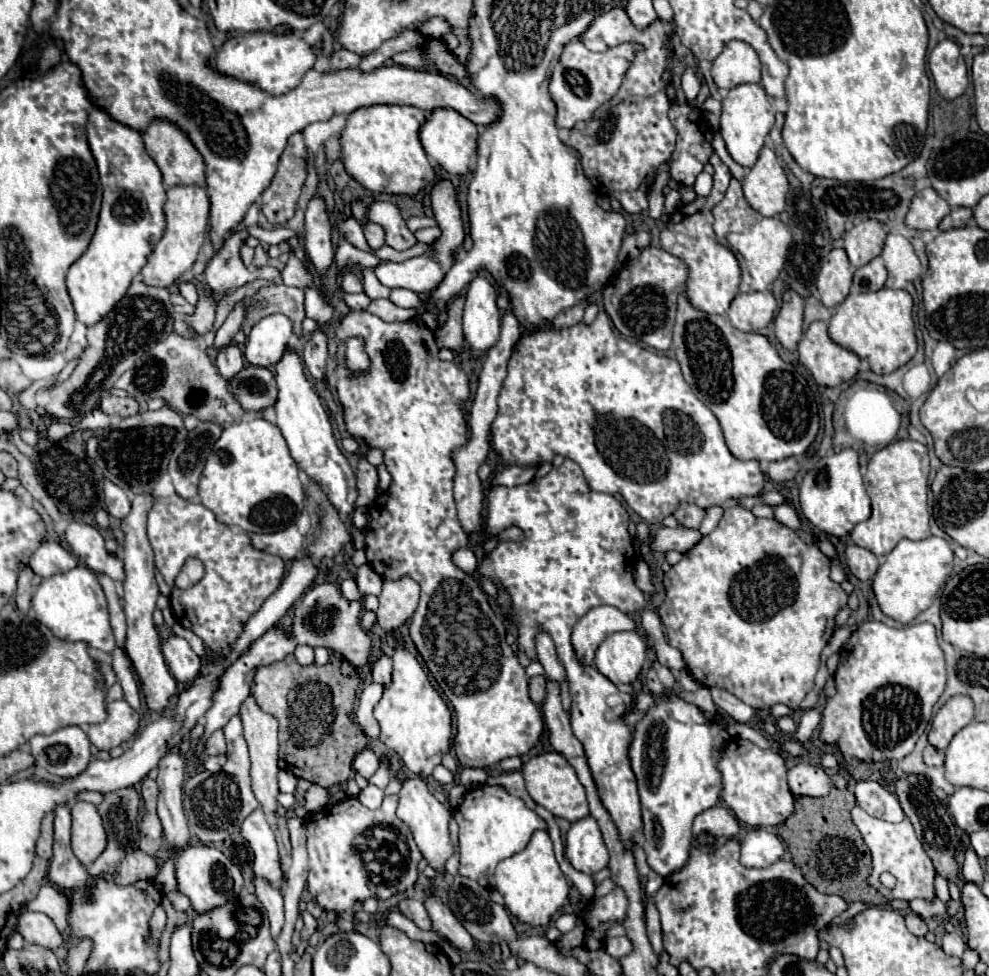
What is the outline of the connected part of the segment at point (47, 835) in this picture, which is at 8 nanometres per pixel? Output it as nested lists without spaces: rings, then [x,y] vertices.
[[[45,814],[41,824],[41,836],[37,840],[37,854],[41,858],[51,858],[51,846],[53,846],[53,814]]]

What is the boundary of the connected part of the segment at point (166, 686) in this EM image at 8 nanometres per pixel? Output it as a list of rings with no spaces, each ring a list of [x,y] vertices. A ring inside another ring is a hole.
[[[137,494],[131,502],[131,512],[121,520],[121,530],[125,534],[125,546],[123,546],[123,570],[125,570],[125,580],[123,580],[123,600],[125,600],[125,616],[127,616],[127,644],[125,652],[141,680],[141,690],[147,702],[149,712],[161,712],[167,704],[169,698],[175,694],[175,678],[171,676],[163,654],[161,654],[161,640],[157,634],[157,628],[153,624],[153,610],[155,602],[159,596],[159,588],[155,582],[155,566],[153,566],[153,548],[147,538],[147,514],[149,508],[153,506],[153,496],[151,494]]]

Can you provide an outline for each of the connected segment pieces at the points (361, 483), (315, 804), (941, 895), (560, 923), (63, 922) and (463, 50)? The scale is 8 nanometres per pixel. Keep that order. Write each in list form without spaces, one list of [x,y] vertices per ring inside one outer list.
[[[367,452],[359,456],[357,488],[359,488],[357,506],[371,506],[373,500],[377,498],[377,470],[367,462]]]
[[[313,784],[313,786],[309,788],[309,792],[305,794],[305,808],[307,808],[309,812],[317,812],[317,810],[321,810],[321,808],[329,802],[329,796],[331,796],[331,794],[329,794],[325,788]]]
[[[936,874],[935,877],[936,896],[943,902],[947,903],[950,900],[950,893],[947,880]]]
[[[563,914],[563,916],[559,916],[555,920],[555,926],[557,926],[559,932],[569,932],[575,926],[575,922],[577,922],[577,916],[575,914]]]
[[[49,882],[43,884],[37,898],[25,902],[23,908],[28,911],[37,910],[37,912],[47,914],[61,934],[67,932],[67,914],[71,908],[71,900],[63,892],[53,888]]]
[[[463,40],[463,42],[453,50],[453,54],[457,56],[457,60],[459,60],[463,66],[467,66],[469,52],[471,52],[471,40]]]

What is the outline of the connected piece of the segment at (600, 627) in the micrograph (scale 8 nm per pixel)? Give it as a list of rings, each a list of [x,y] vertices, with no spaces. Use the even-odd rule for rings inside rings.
[[[597,606],[589,610],[573,628],[573,648],[581,662],[593,664],[595,650],[605,636],[621,630],[635,630],[635,622],[615,606]]]

